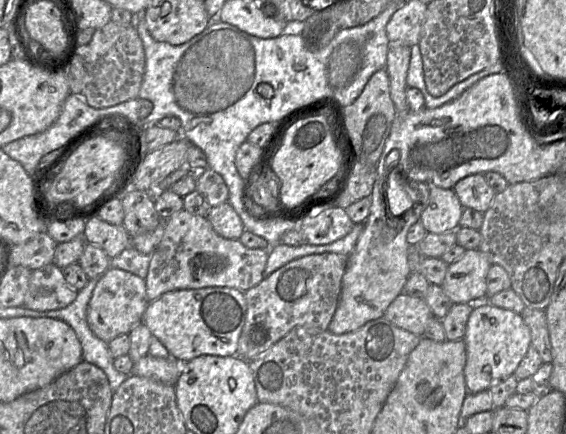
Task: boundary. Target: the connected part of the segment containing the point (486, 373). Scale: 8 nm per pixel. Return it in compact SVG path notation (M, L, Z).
M485 304L473 309L464 335L467 359L464 376L468 393L489 389L494 383L514 375L531 344L531 334L520 314Z

